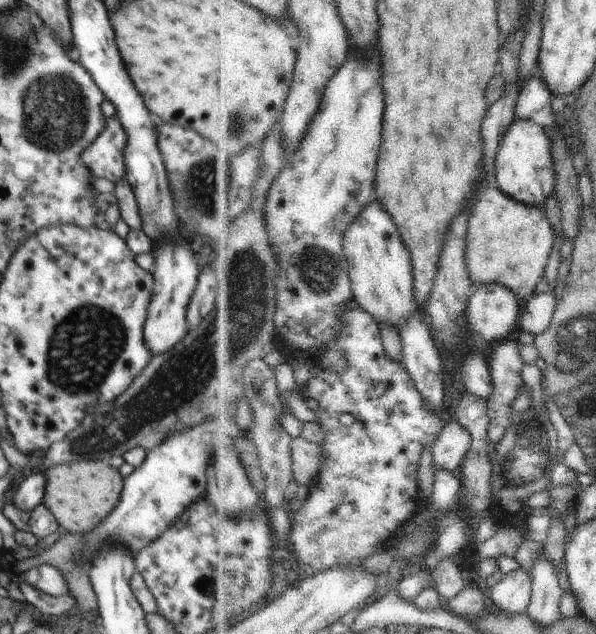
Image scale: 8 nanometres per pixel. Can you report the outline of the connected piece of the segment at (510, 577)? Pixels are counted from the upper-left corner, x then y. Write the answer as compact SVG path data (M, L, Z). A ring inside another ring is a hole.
M524 568L510 572L496 584L490 595L493 602L510 614L524 614L531 606L533 594L533 575L530 576Z

